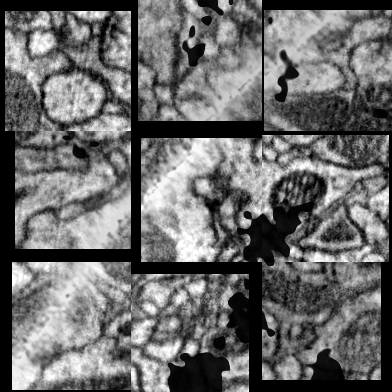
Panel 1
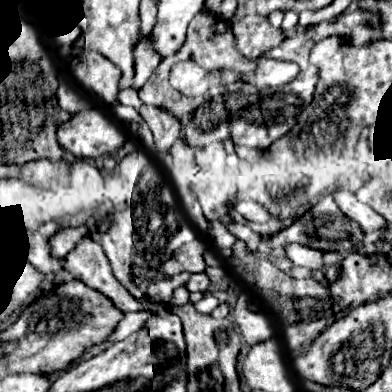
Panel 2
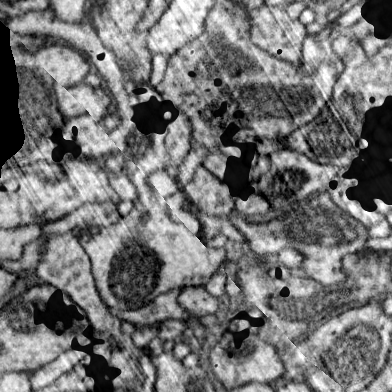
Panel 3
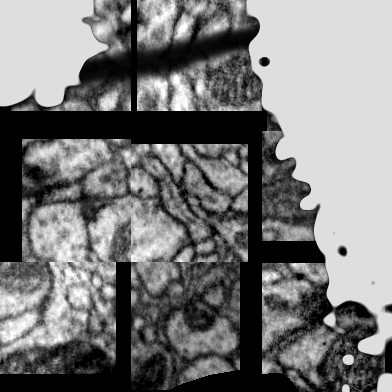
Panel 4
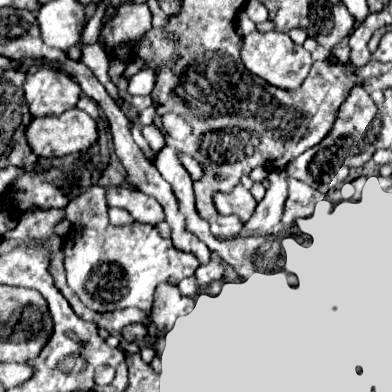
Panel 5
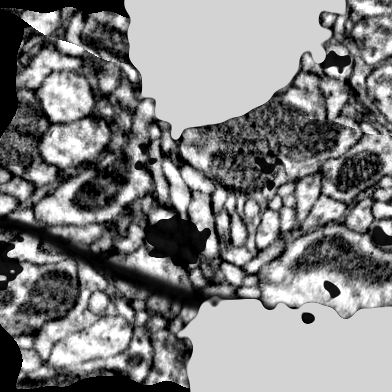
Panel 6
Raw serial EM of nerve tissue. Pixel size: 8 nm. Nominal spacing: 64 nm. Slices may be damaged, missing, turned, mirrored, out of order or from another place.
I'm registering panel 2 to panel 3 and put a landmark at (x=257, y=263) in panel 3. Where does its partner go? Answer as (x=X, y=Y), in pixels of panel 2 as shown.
(x=264, y=265)

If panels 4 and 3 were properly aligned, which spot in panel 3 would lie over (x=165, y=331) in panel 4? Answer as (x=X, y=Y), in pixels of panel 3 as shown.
(x=202, y=359)

